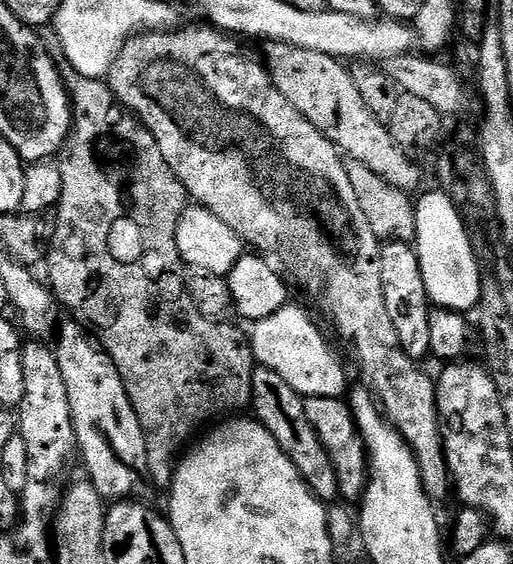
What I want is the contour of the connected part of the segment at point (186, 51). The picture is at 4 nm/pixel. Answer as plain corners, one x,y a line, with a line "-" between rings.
211,25
203,26
188,27
185,31
165,29
162,31
145,31
142,35
133,35
126,41
126,45
118,53
118,57
110,69
106,80
108,86
116,94
117,100
127,107
158,141
158,149
162,149
162,157
166,157
166,165
170,165
170,169
174,169
178,181
182,181
182,185
188,190
189,196
199,206
206,208
210,213
214,213
214,217
226,221
226,225
230,225
230,229
234,229
234,233
238,233
238,237
244,240
249,248
260,253
276,250
285,251
292,258
293,263
297,265
297,273
304,278
305,285
320,294
320,299
324,302
325,309
332,314
332,319
336,322
341,337
352,342
352,347
356,350
356,359
360,362
360,371
364,374
363,386
372,392
384,418
393,427
397,427
400,430
400,436
408,442
409,449
412,450
418,461
418,469
426,493
434,501
446,498
447,495
450,495
450,480
446,457
444,456
444,438
440,432
436,385
433,376
428,376
420,368
423,366
417,360
411,359
402,349
402,341
398,341
398,333
394,329
394,324
390,321
390,312
386,309
386,297
382,297
382,253
380,252
382,240
374,237
374,229
370,229
366,217
362,214
362,205
358,205
358,197
350,186
350,177
346,177
341,152
302,113
298,113
298,109
294,109
294,105
290,105
290,101
286,101
286,97
282,97
282,93
278,93
274,81
268,75
267,66
263,62
255,63
250,56
244,55
243,49
236,44
239,42
231,34

